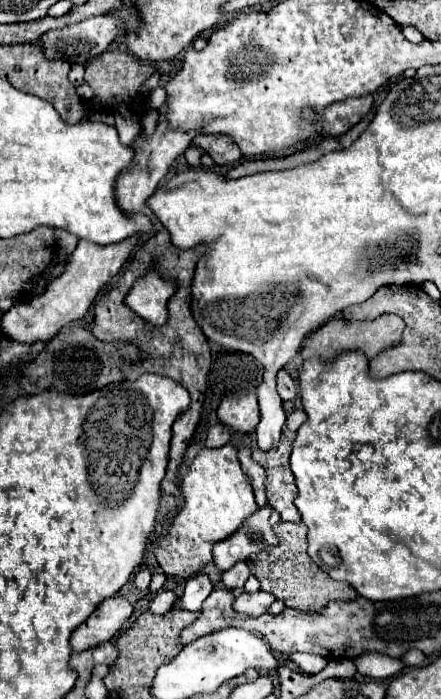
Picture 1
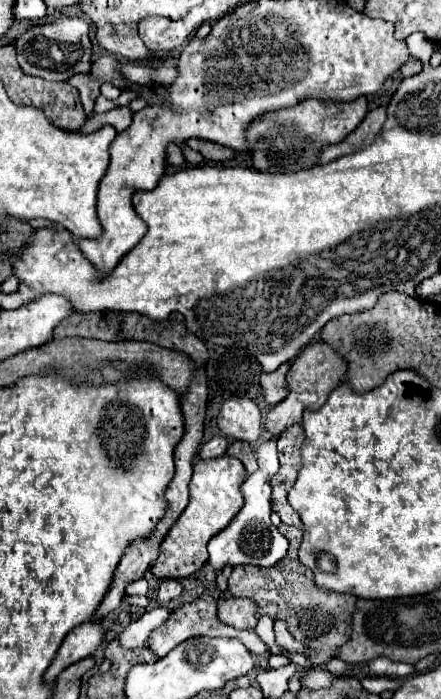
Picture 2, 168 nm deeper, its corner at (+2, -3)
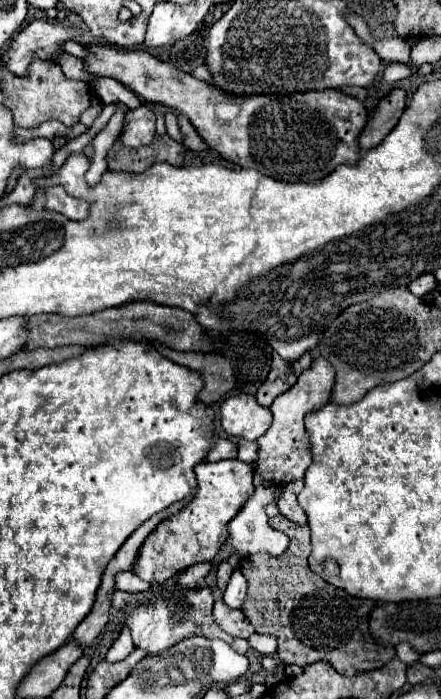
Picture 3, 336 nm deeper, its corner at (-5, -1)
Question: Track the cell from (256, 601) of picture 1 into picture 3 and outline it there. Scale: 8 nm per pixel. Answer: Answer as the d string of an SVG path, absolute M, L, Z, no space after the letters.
M215 601L213 617L215 617L217 625L223 631L227 631L227 633L231 633L235 637L249 639L255 633L255 627L251 627L251 621L243 615L243 611L241 609L231 609L223 601Z

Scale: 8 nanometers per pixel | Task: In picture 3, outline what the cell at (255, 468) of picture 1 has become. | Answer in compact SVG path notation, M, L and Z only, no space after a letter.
M231 437L231 441L237 445L239 449L239 455L237 459L239 461L245 461L245 463L255 463L255 459L259 457L259 445L255 441L247 441L247 439L241 439L241 437Z

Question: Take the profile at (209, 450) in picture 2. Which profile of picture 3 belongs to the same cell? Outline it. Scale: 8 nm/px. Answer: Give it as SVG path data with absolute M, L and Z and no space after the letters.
M219 437L215 441L215 445L209 449L207 453L207 459L209 461L221 461L221 459L235 459L237 457L237 451L235 451L235 443L231 443L229 439L225 437Z

